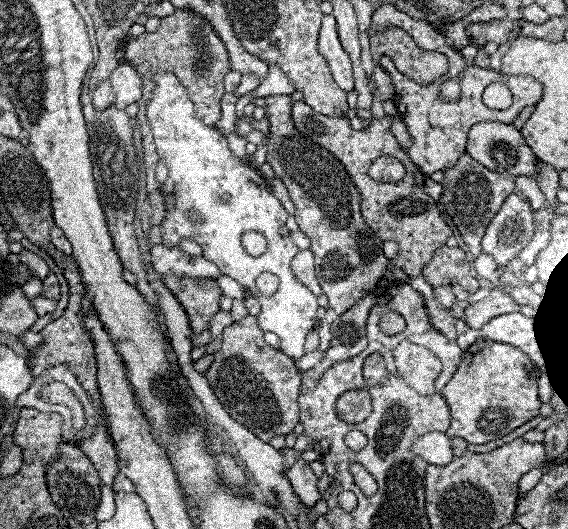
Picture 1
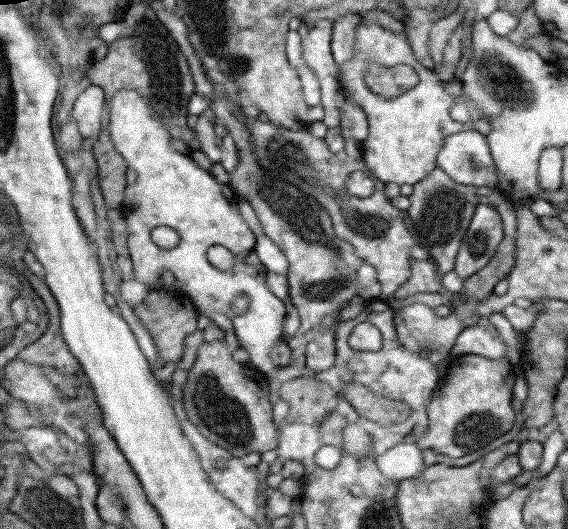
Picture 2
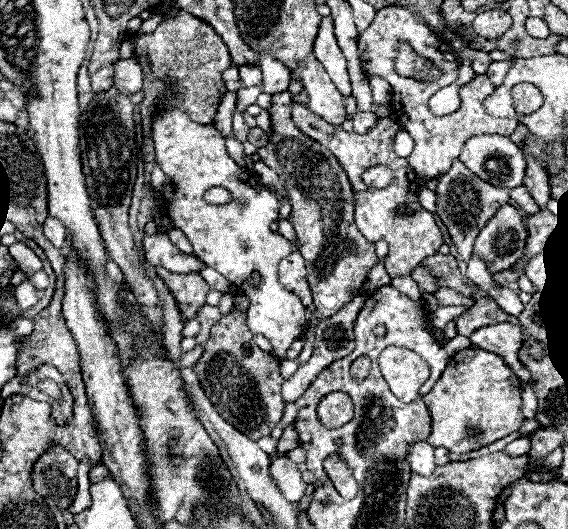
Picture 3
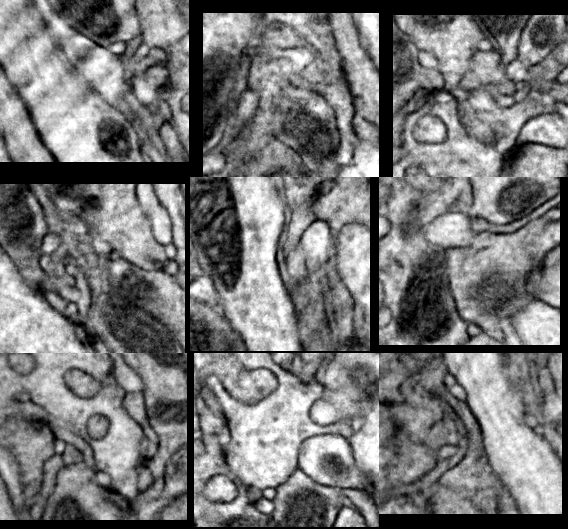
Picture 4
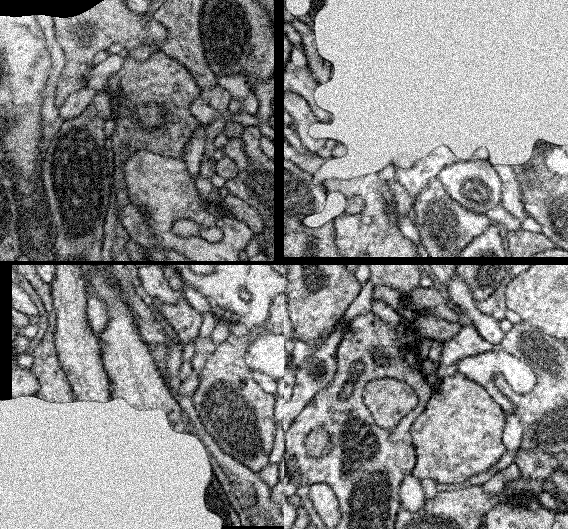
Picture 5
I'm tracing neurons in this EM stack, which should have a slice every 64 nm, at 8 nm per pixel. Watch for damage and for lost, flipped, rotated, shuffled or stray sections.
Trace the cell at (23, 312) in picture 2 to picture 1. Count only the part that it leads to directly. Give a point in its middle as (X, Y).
(32, 289)

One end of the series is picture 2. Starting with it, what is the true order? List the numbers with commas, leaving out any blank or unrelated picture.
2, 4, 1, 3, 5

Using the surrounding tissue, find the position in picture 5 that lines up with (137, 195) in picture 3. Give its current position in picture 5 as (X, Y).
(106, 229)

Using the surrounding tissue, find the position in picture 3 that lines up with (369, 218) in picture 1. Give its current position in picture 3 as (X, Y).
(361, 222)

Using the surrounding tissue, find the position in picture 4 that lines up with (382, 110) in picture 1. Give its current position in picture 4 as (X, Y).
(212, 430)

